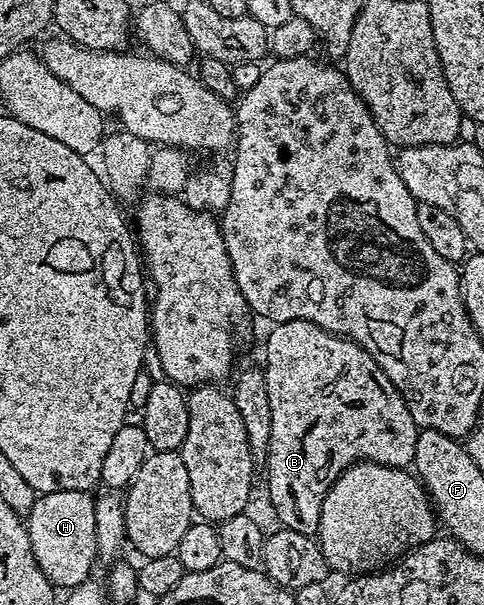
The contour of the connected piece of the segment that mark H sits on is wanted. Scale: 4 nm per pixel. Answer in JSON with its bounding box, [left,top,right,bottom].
[27,490,99,589]

